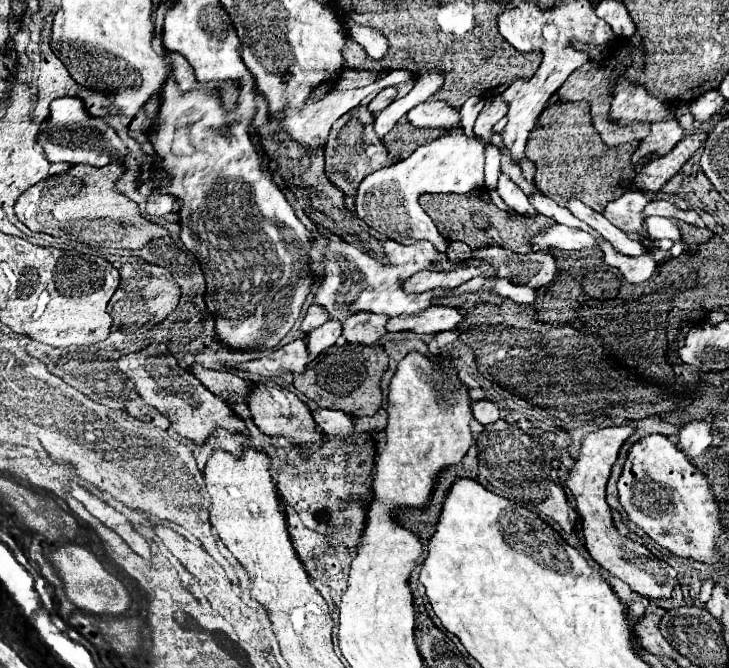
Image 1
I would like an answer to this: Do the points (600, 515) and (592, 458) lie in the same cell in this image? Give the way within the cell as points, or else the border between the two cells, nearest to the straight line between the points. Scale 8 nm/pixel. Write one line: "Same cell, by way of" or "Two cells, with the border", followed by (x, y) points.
Same cell, by way of (601, 510), (589, 497)

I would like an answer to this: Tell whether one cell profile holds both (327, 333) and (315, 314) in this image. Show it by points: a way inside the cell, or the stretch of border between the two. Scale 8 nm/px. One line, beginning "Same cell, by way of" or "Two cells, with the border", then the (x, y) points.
Two cells, with the border (307, 335), (311, 333), (312, 330), (315, 330), (316, 328), (322, 326), (322, 324), (325, 324), (329, 319)

